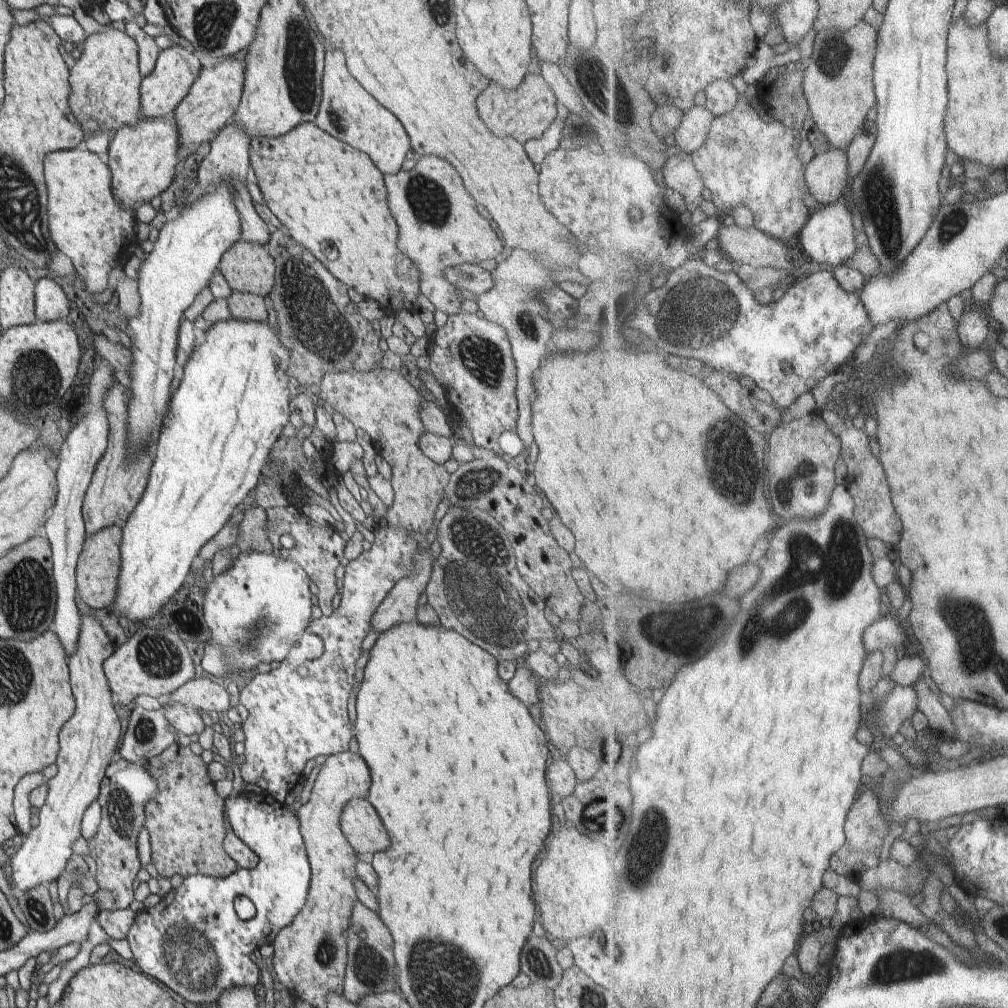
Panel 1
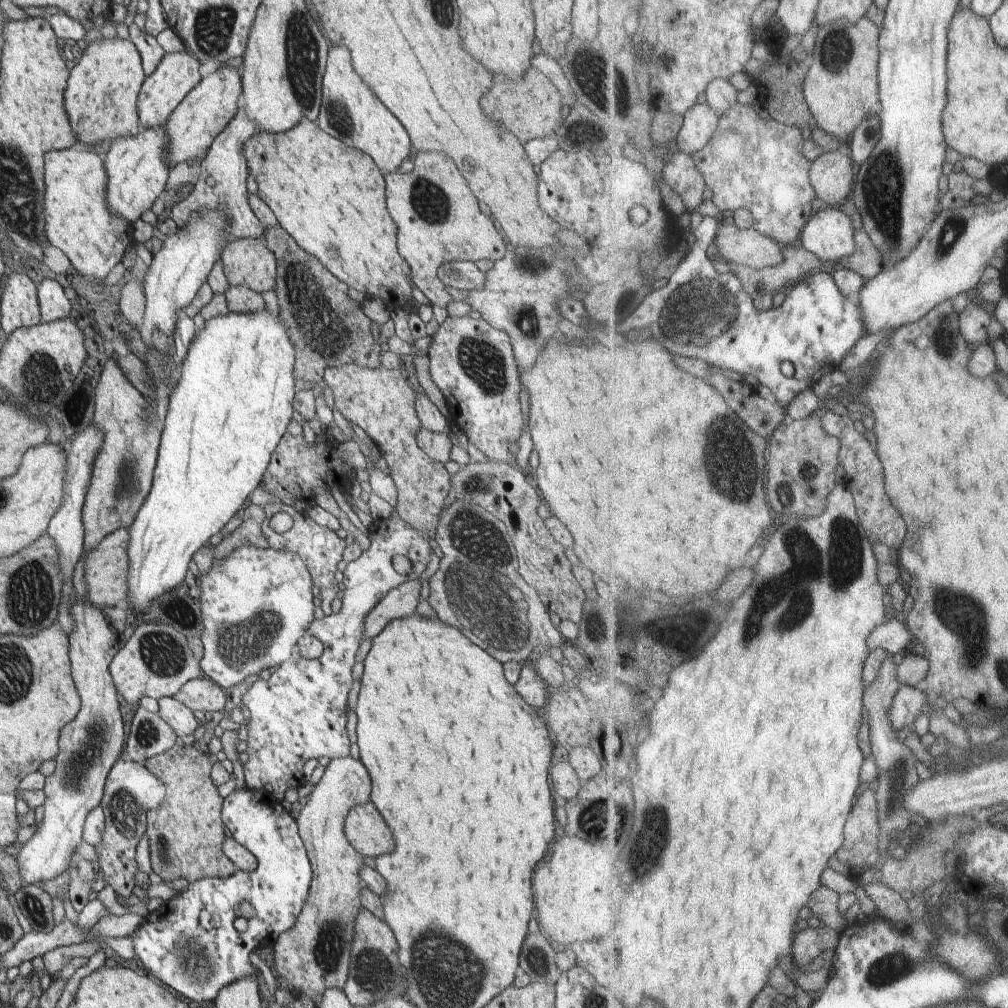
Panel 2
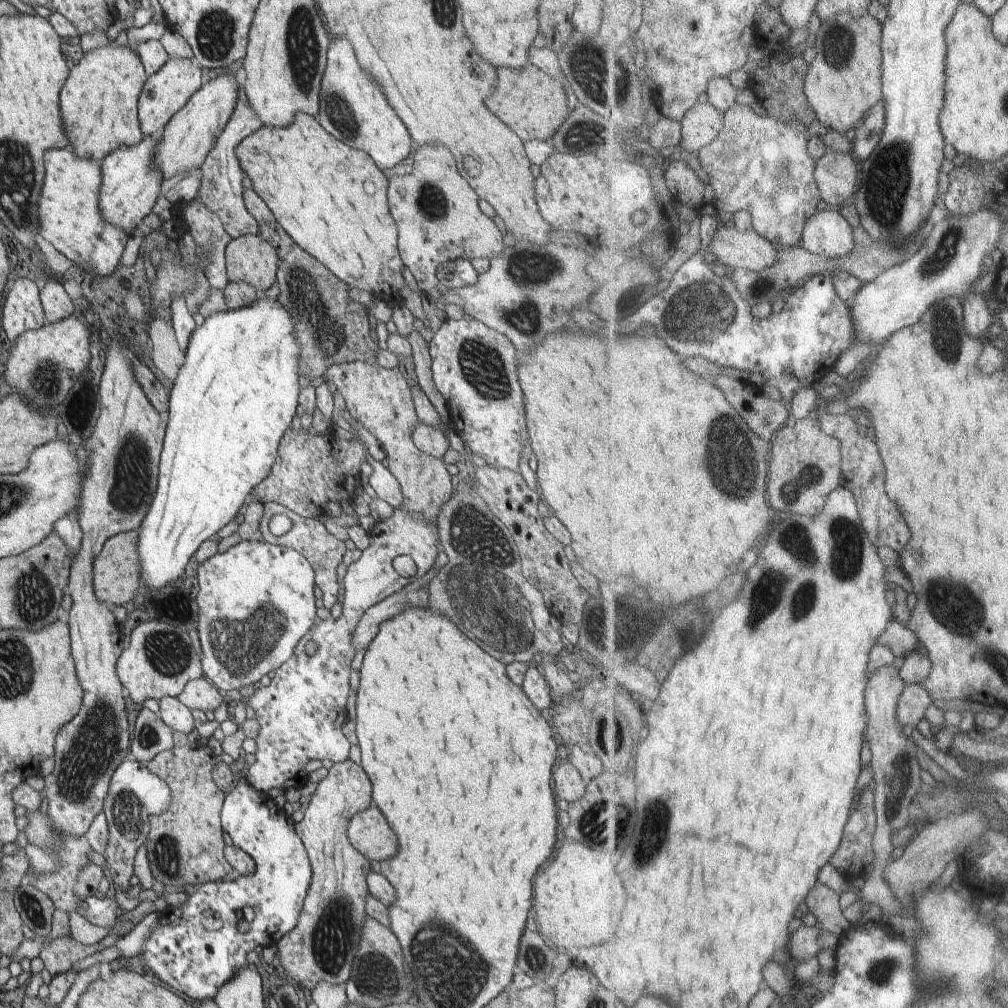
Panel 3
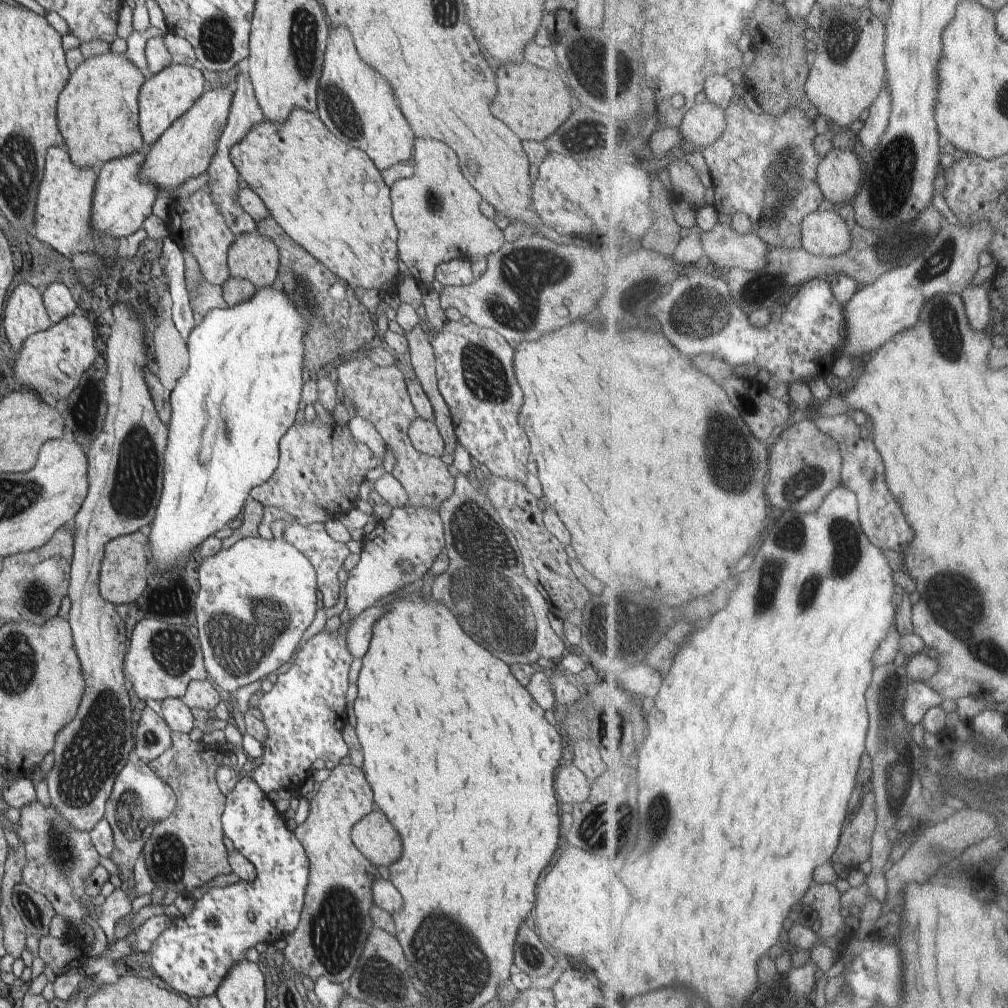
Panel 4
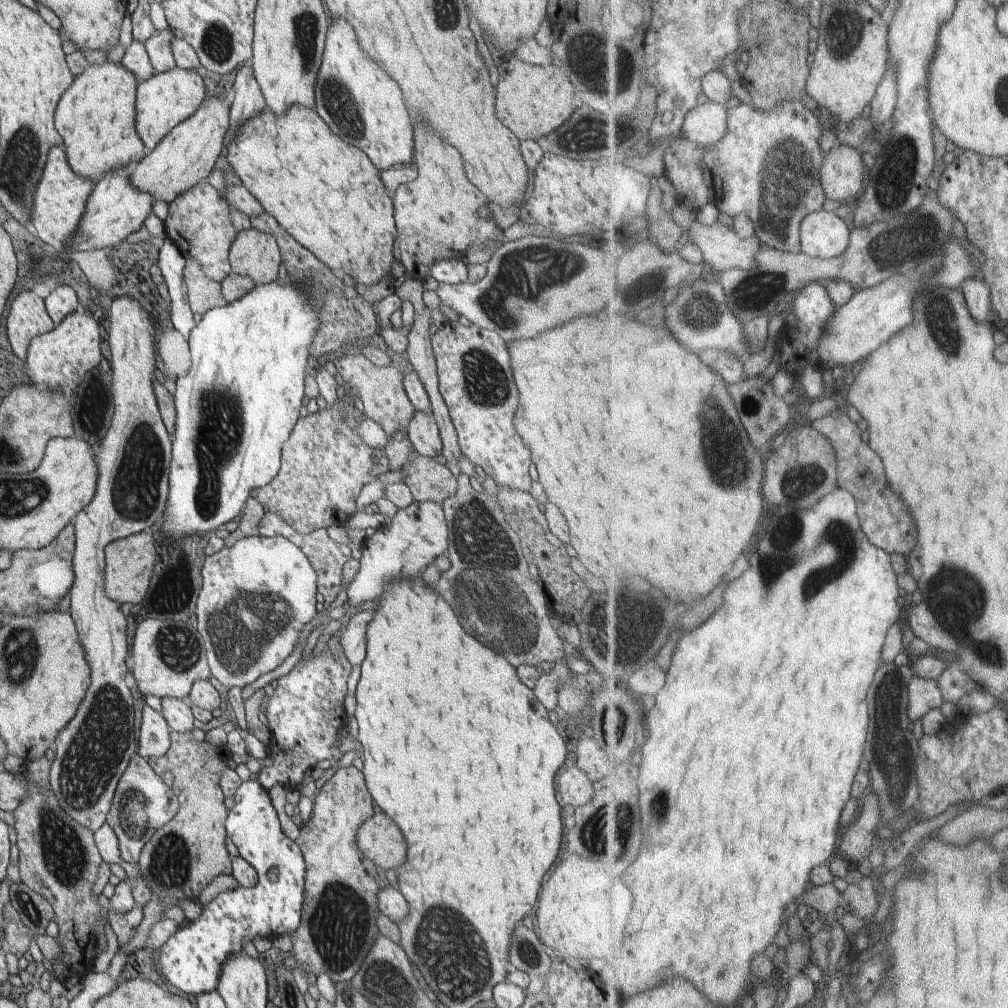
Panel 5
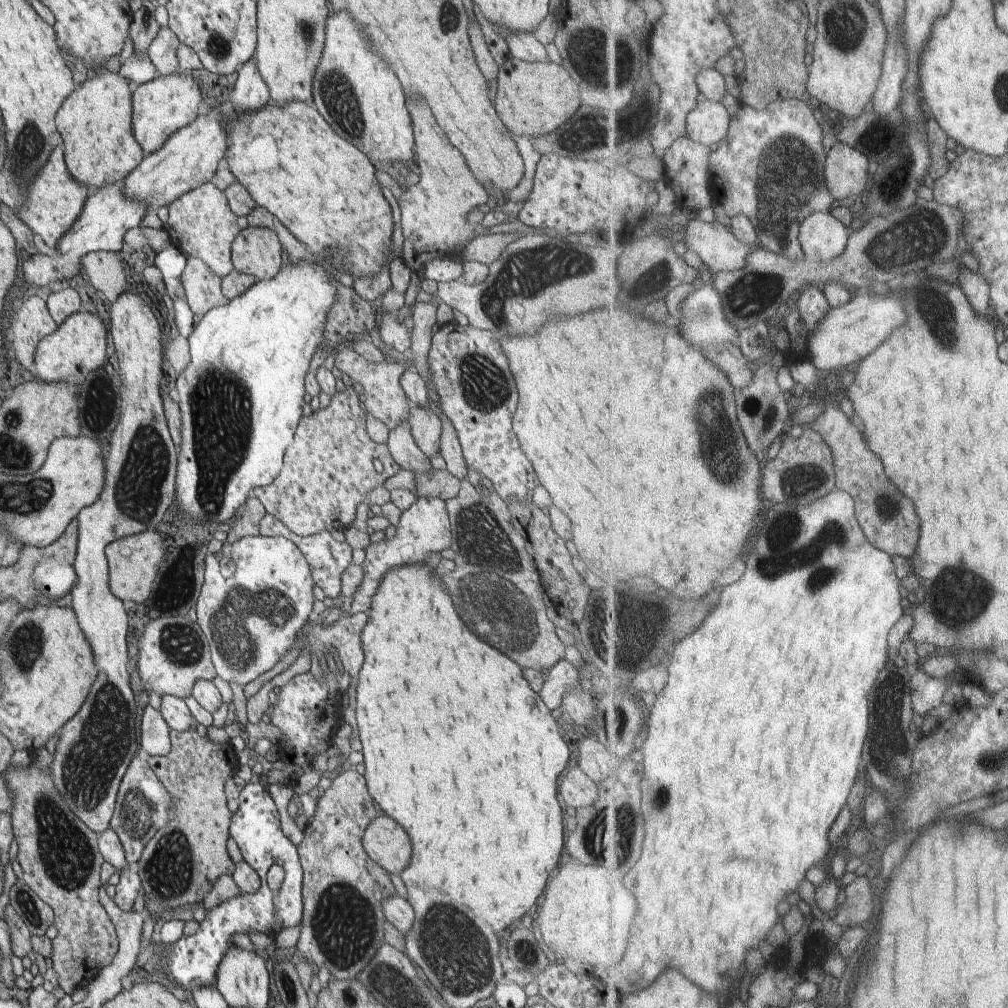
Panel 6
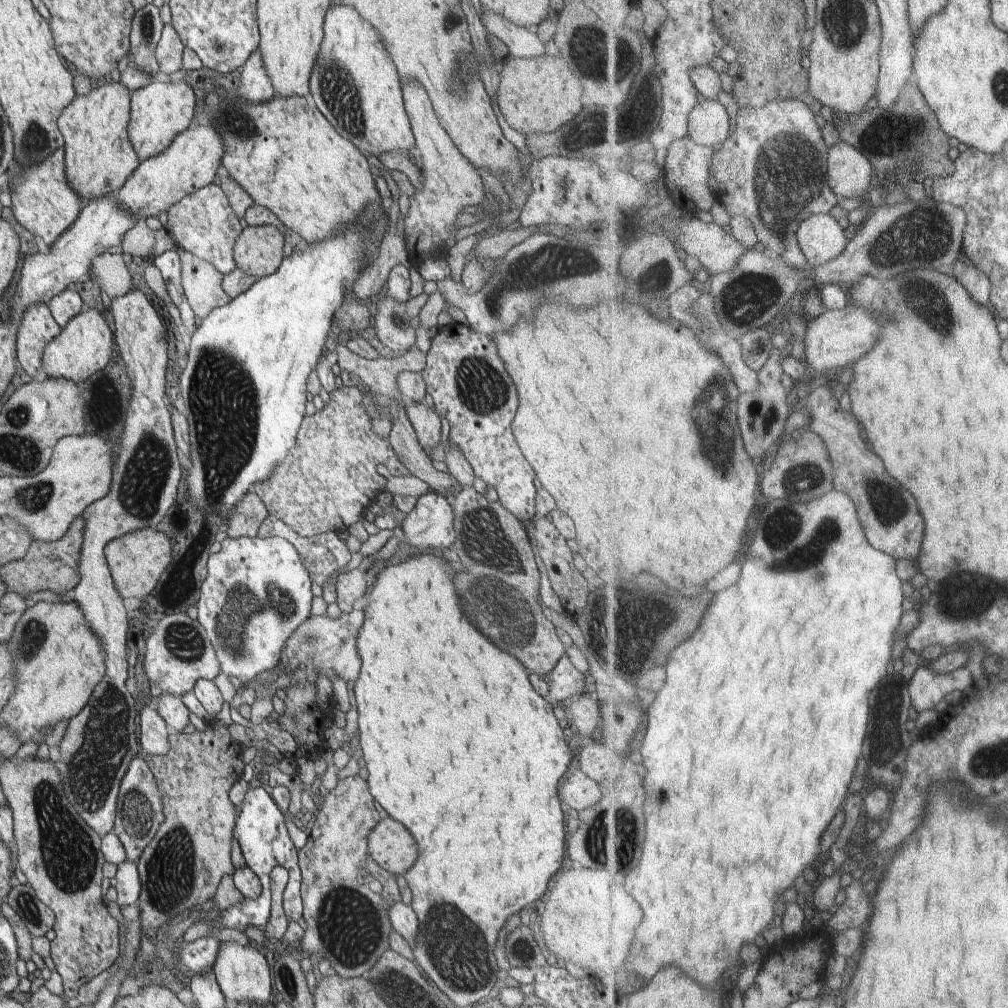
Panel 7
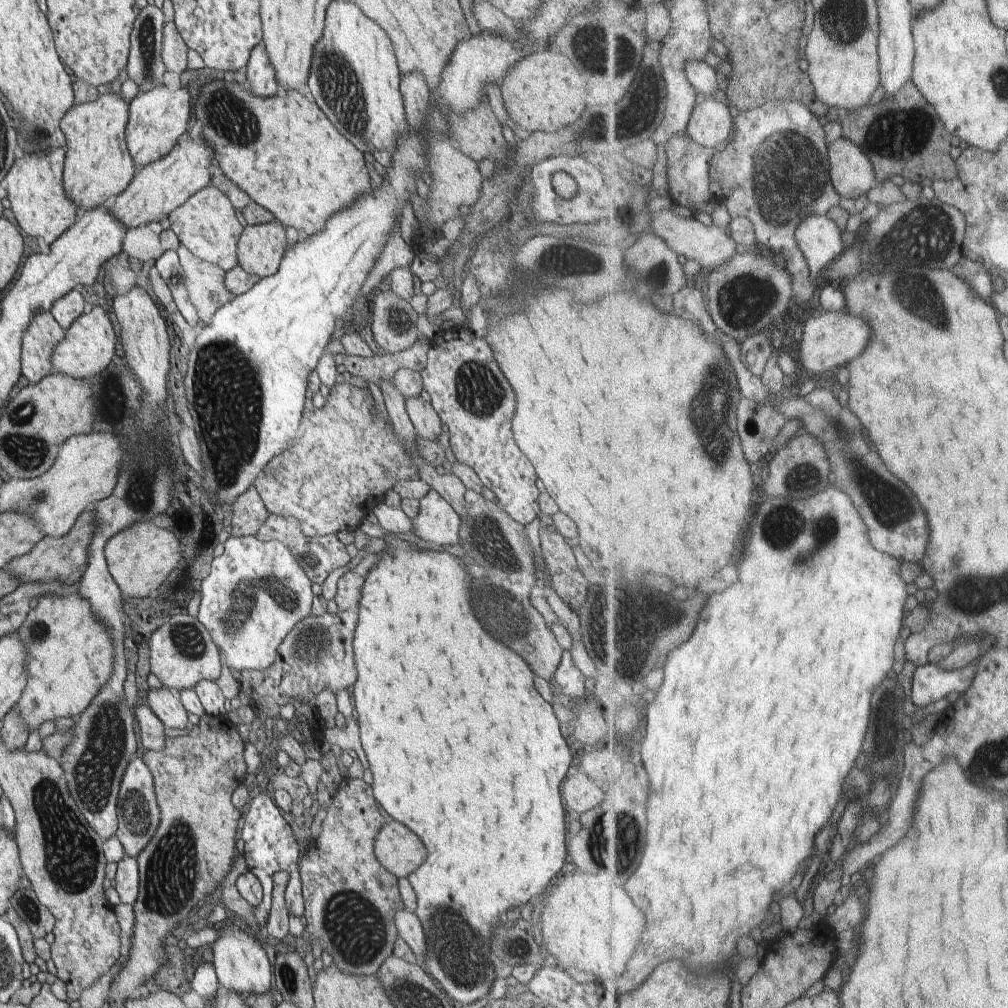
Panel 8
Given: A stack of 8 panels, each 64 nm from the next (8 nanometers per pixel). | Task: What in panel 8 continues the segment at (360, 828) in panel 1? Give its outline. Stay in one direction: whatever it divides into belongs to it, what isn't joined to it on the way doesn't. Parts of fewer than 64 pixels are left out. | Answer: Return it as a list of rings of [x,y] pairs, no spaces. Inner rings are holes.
[[[389,819],[376,834],[374,856],[397,879],[407,878],[426,860],[426,848],[412,830]]]

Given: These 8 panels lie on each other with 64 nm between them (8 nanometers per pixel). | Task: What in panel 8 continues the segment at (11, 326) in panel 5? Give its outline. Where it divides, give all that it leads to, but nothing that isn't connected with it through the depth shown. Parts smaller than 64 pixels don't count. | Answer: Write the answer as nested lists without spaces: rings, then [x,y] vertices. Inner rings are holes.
[[[38,312],[32,316],[21,347],[21,374],[37,384],[52,373],[52,352],[64,338],[65,331],[56,323],[50,312]]]

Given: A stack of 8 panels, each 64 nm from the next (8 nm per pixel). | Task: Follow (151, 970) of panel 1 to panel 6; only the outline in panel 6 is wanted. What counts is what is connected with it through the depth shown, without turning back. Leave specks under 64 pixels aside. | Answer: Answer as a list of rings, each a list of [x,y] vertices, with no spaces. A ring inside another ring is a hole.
[[[248,782],[237,802],[238,810],[232,814],[229,835],[236,841],[244,861],[258,874],[261,886],[255,894],[240,892],[237,898],[230,898],[216,908],[206,911],[206,918],[200,927],[190,936],[181,936],[167,946],[170,978],[184,990],[194,990],[200,986],[212,986],[216,983],[216,970],[224,954],[234,946],[234,934],[248,934],[250,931],[270,934],[274,928],[283,929],[301,924],[303,912],[303,871],[297,847],[284,836],[280,824],[278,808],[264,786]],[[273,865],[281,866],[285,877],[280,890],[273,894],[267,884],[267,872]]]

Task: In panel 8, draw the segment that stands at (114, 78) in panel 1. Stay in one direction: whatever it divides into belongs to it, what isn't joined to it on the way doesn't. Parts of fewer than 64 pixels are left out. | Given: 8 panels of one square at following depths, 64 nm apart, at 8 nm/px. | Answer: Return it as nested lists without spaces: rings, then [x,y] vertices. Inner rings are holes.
[[[108,87],[102,89],[98,98],[94,102],[86,102],[72,106],[60,122],[60,130],[66,140],[65,145],[65,162],[63,167],[64,190],[66,196],[74,202],[76,212],[82,216],[90,208],[103,206],[104,202],[110,196],[118,196],[128,188],[134,174],[137,172],[137,165],[128,152],[126,143],[125,129],[129,120],[129,103],[122,98],[122,92],[115,93]]]

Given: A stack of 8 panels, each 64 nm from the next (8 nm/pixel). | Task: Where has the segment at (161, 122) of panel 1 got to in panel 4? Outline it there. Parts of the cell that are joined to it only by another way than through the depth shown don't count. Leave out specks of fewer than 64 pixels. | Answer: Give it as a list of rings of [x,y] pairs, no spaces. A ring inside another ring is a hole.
[[[144,146],[134,154],[108,160],[100,167],[92,198],[92,228],[96,232],[126,240],[128,236],[142,228],[144,220],[152,215],[152,207],[158,197],[158,188],[154,184],[142,182],[138,176],[149,149],[149,146]]]

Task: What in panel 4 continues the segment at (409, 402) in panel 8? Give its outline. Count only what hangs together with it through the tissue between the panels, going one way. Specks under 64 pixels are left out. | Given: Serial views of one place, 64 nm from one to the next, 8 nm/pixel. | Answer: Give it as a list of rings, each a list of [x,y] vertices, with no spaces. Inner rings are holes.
[[[417,417],[409,429],[409,438],[418,452],[432,457],[442,457],[446,453],[446,444],[436,428],[434,418],[424,420]]]

